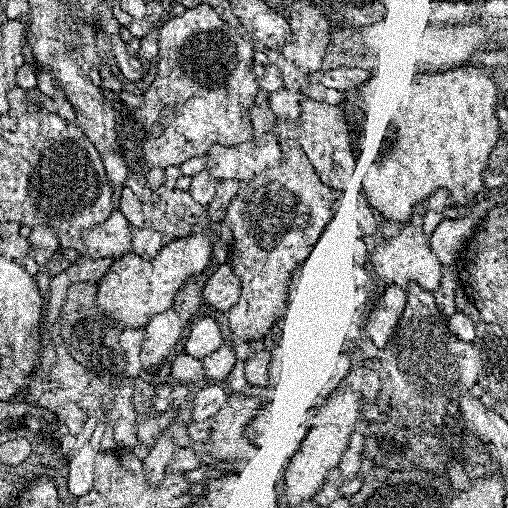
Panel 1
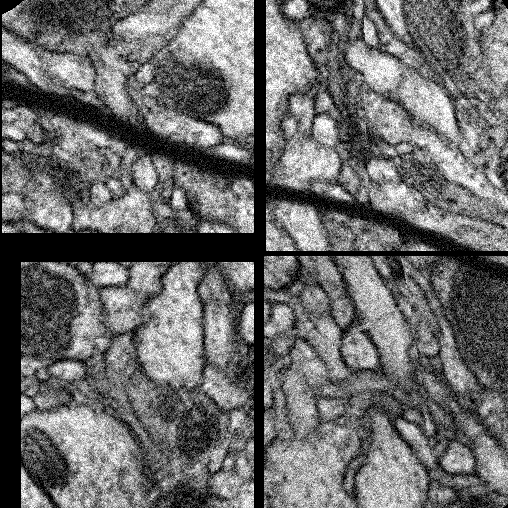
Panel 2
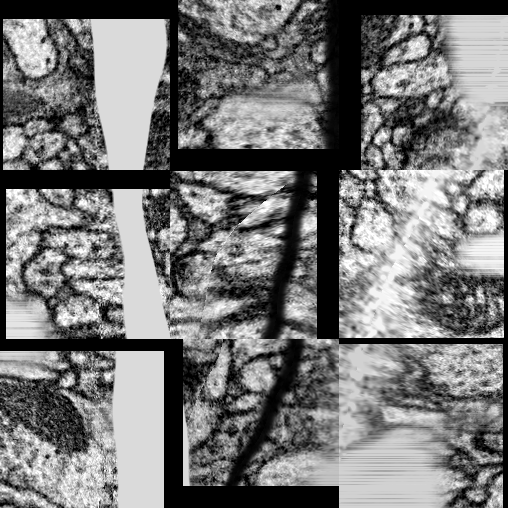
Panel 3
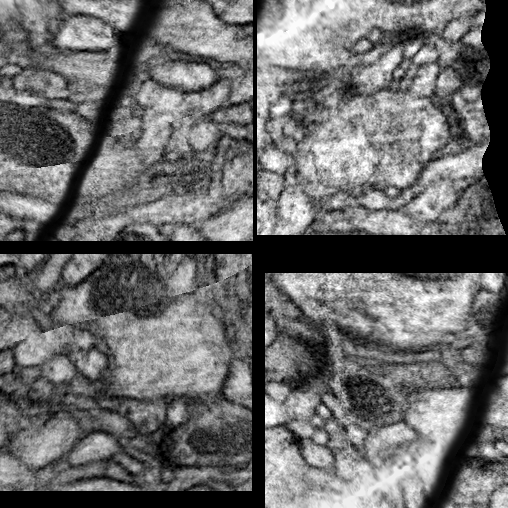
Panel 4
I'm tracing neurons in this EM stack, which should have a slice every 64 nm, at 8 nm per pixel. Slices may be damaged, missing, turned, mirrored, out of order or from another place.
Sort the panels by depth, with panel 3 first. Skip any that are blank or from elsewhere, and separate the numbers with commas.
3, 4, 2, 1

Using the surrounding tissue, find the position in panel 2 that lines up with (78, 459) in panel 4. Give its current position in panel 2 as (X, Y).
(371, 30)

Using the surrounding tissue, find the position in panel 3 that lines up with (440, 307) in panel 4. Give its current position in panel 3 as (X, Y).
(267, 10)

